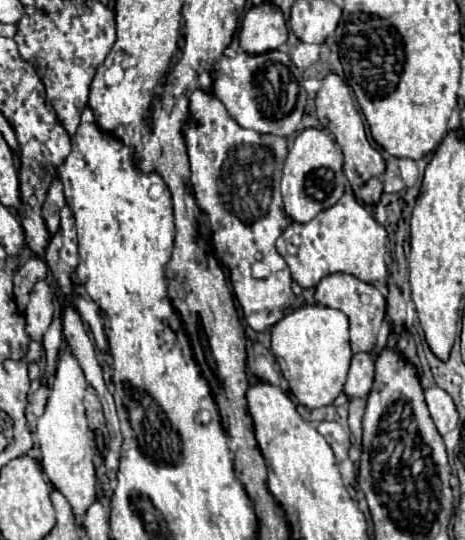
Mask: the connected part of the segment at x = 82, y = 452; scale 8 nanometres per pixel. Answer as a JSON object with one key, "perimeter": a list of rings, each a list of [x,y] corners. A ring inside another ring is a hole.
{"perimeter":[[[69,352],[63,354],[55,372],[55,380],[49,388],[45,412],[35,422],[35,436],[37,436],[37,446],[41,450],[43,474],[67,498],[77,524],[83,524],[85,510],[95,501],[100,501],[110,514],[109,505],[98,492],[95,467],[91,462],[95,435],[89,430],[85,418],[85,408],[83,408],[85,390],[87,384],[77,358]]]}

